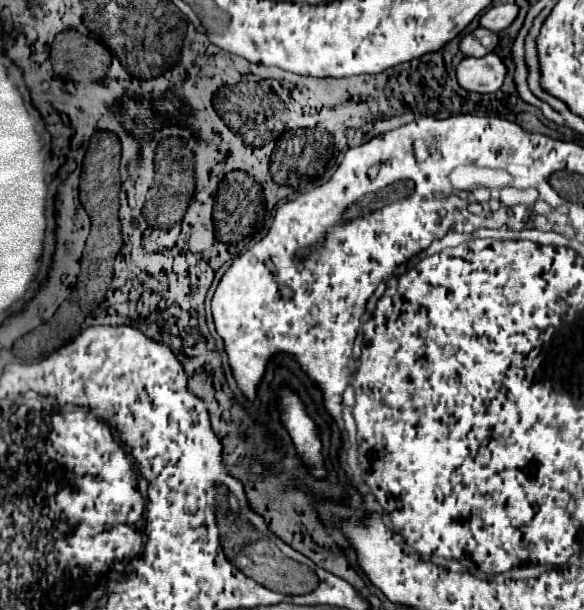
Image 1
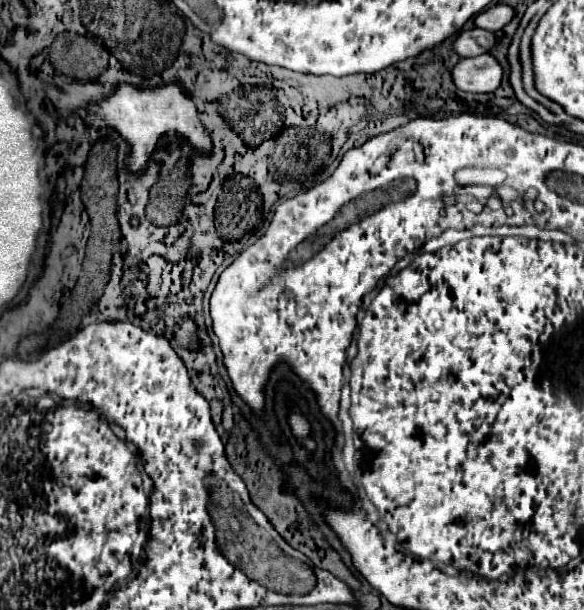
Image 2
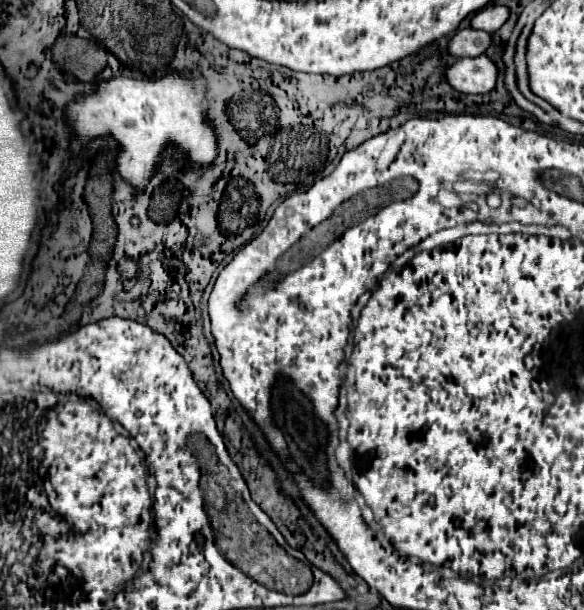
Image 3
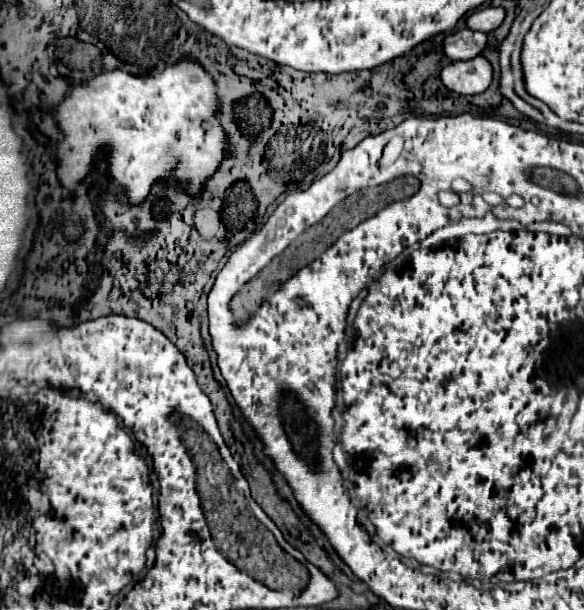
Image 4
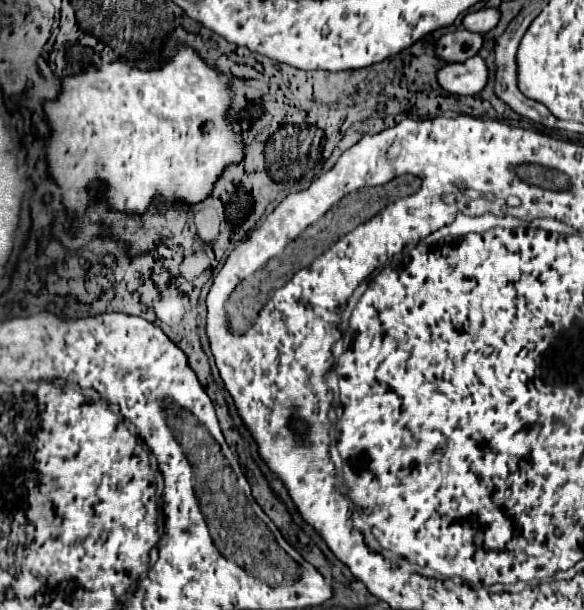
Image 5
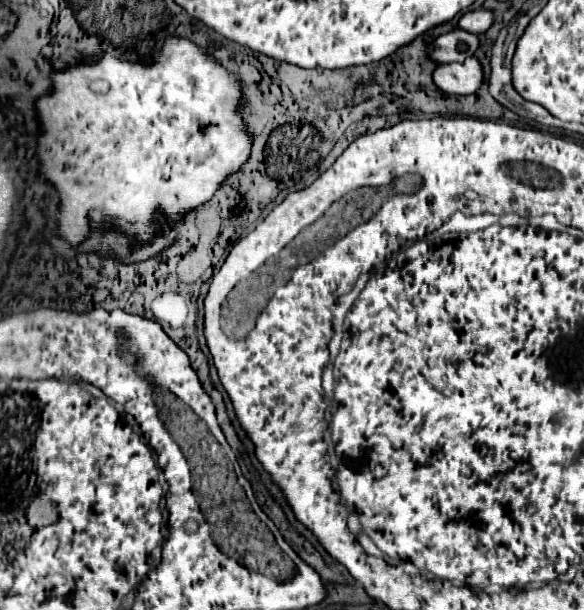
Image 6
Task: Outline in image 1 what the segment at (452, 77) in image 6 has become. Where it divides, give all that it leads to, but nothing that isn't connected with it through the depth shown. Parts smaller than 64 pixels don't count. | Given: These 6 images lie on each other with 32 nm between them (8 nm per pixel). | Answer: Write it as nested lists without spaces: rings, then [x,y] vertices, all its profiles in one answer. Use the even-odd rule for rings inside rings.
[[[490,52],[482,58],[464,58],[456,68],[458,84],[480,94],[498,92],[504,84],[506,72],[506,64],[496,52]]]

